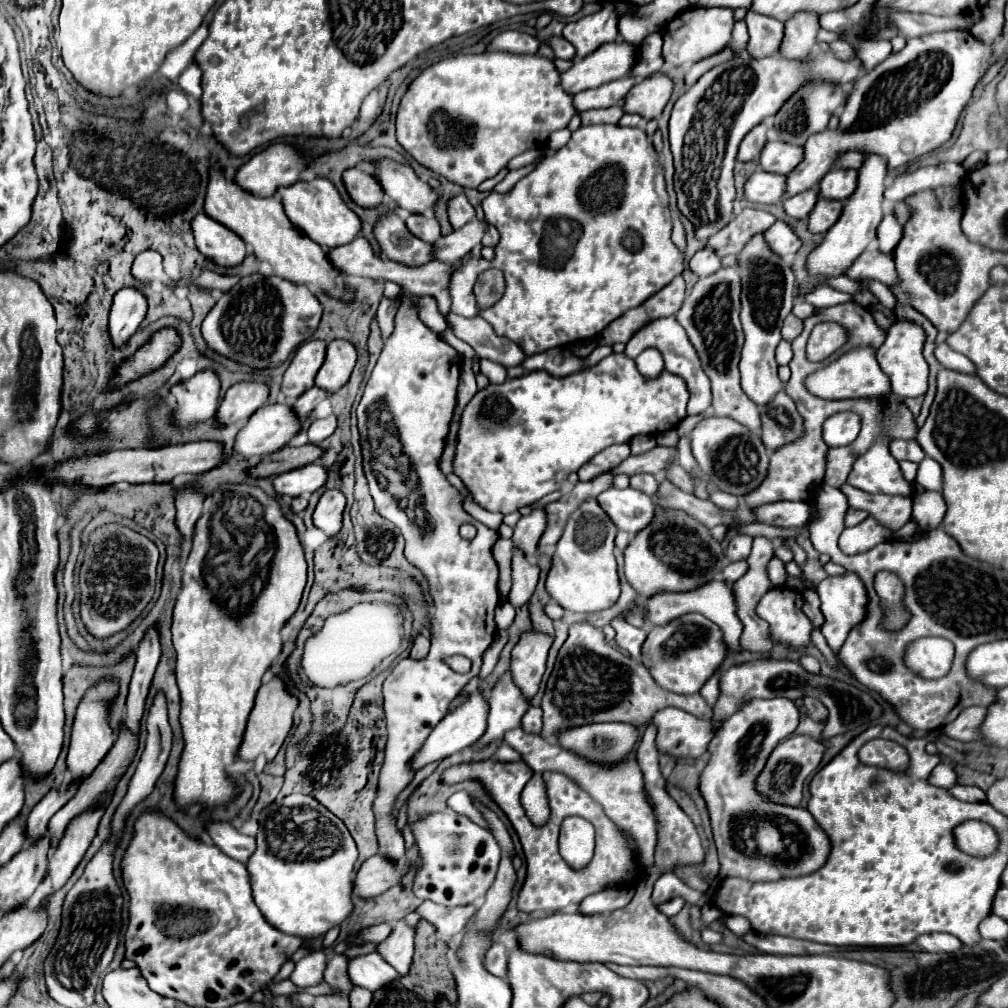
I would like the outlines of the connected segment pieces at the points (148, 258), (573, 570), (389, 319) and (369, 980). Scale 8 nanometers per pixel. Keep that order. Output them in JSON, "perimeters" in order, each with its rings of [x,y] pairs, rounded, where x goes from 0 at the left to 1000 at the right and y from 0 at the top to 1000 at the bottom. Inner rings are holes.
{"perimeters":[[[[145,248],[135,254],[133,264],[130,267],[131,274],[139,282],[149,282],[151,278],[159,278],[161,282],[167,282],[165,270],[161,266],[161,254],[153,248]]],[[[583,496],[583,500],[575,502],[575,508],[565,512],[542,575],[544,589],[558,603],[567,607],[595,607],[611,599],[615,577],[609,556],[609,532],[611,522],[603,516],[603,510],[591,500],[591,496]]],[[[378,298],[373,309],[372,315],[378,326],[379,336],[384,336],[391,327],[391,312],[395,306],[395,298]],[[389,304],[389,306],[388,306]]],[[[369,944],[363,948],[349,950],[345,958],[345,968],[351,978],[359,978],[367,984],[373,984],[379,978],[389,976],[395,970],[395,964],[375,944]]]]}

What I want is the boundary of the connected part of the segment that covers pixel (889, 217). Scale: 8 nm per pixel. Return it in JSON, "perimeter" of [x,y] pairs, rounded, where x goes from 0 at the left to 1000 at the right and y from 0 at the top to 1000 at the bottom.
{"perimeter":[[[879,210],[873,224],[871,224],[871,228],[869,228],[873,250],[877,250],[879,254],[887,254],[887,246],[889,246],[893,234],[895,234],[895,224],[893,224],[889,212]]]}

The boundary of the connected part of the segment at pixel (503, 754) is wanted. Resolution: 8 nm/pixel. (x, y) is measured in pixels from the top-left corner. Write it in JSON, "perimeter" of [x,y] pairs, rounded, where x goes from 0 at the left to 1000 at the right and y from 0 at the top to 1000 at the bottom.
{"perimeter":[[[496,738],[494,746],[492,746],[492,752],[498,754],[498,756],[514,756],[514,754],[518,754],[518,750],[510,742],[506,742],[502,738]]]}

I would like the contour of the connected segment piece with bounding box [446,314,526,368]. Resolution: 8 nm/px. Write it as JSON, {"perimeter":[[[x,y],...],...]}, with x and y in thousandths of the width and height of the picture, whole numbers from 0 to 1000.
{"perimeter":[[[450,312],[444,313],[442,317],[444,321],[448,321],[450,331],[456,337],[464,339],[476,355],[484,355],[502,365],[516,363],[522,357],[522,351],[518,349],[518,345],[512,339],[502,337],[500,333],[494,333],[482,317],[458,315]]]}

